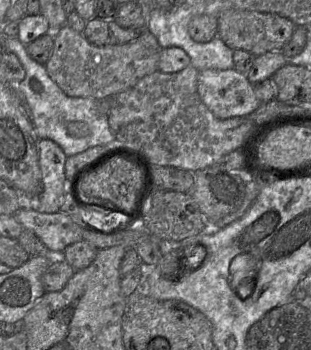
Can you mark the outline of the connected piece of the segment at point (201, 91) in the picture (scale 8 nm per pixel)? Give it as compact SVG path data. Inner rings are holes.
M206 69L199 72L198 94L206 107L220 119L243 116L255 111L261 102L254 92L254 85L246 75L236 69Z

